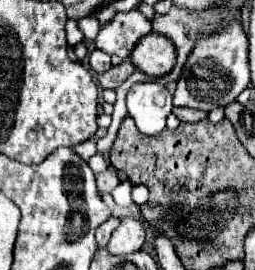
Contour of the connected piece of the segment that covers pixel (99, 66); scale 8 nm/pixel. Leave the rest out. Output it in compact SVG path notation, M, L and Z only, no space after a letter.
M95 48L89 54L89 66L93 72L105 72L111 68L111 56L107 52L99 52L99 48Z

